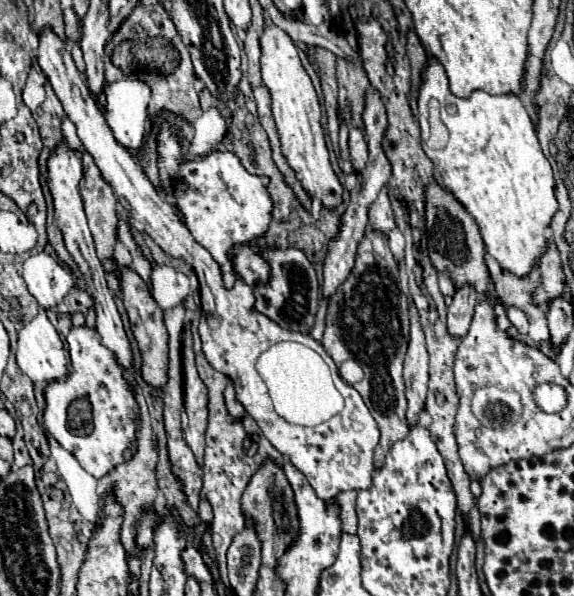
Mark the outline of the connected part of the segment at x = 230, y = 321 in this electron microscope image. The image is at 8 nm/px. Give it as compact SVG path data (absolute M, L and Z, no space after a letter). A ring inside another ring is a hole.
M46 26L38 34L38 48L36 50L38 50L38 64L40 64L42 72L46 74L52 90L60 98L66 116L76 124L78 136L80 136L86 152L92 154L92 158L94 158L96 166L100 168L102 176L112 186L118 204L136 222L140 222L144 226L144 232L166 254L180 256L194 268L194 272L198 276L198 282L200 282L200 294L202 294L202 318L200 318L202 350L206 354L206 360L212 364L212 368L230 376L230 380L234 382L234 388L236 388L236 398L242 402L246 412L258 422L258 426L266 434L266 438L282 454L286 454L292 464L298 466L298 470L306 476L306 480L316 490L318 498L332 500L344 490L370 488L372 486L372 474L376 470L374 468L374 448L376 448L378 438L380 438L378 424L372 418L372 414L366 408L360 394L340 378L334 360L324 352L322 344L314 342L308 334L282 330L278 324L270 322L264 314L254 314L254 310L250 310L250 306L254 304L254 294L250 294L250 286L242 280L242 276L238 272L232 272L236 282L230 290L222 284L220 264L210 256L210 252L204 246L200 246L194 240L188 226L184 224L180 214L174 210L174 206L170 206L156 192L152 182L146 178L142 166L110 134L110 128L106 126L104 114L96 106L88 88L84 86L84 80L78 74L70 52L66 52L64 40L60 36L56 36L50 26ZM278 342L300 342L300 344L312 348L314 352L318 352L324 358L324 362L332 370L332 378L334 378L334 384L336 384L338 392L346 400L344 410L338 416L334 416L328 422L322 422L314 428L304 428L304 426L296 426L296 424L286 422L274 410L268 388L266 388L262 376L256 370L256 360L262 352L266 352L270 346L274 346Z

